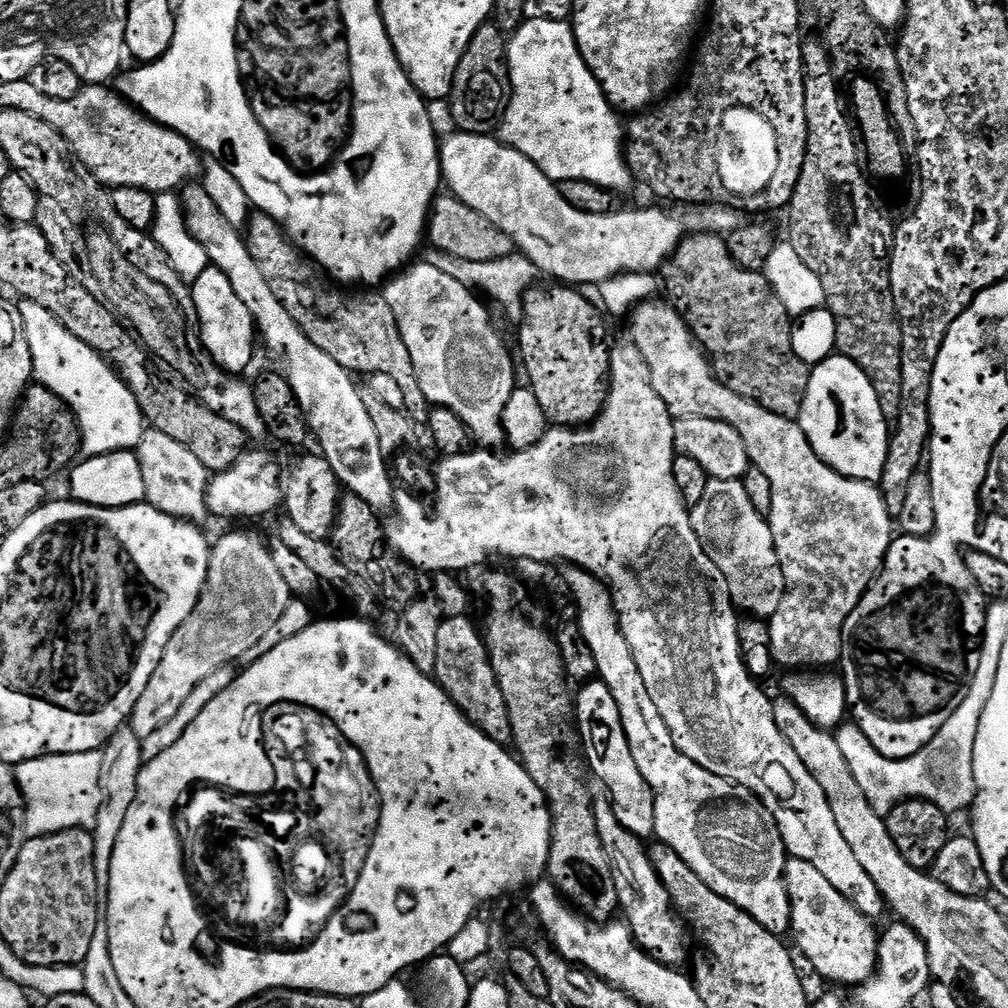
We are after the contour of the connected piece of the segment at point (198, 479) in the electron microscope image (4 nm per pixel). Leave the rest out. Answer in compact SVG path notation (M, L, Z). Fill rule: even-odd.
M155 430L145 431L143 438L134 449L142 466L142 476L146 482L146 494L144 500L153 504L158 510L162 510L171 516L177 516L180 520L189 522L204 522L209 519L208 510L208 482L210 473L198 457L186 450L182 442L174 442L170 434L162 434Z

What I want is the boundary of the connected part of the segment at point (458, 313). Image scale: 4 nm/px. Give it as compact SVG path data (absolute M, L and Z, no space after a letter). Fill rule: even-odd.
M423 262L413 263L397 272L383 285L382 295L386 302L390 302L390 310L394 310L402 342L406 342L406 350L410 350L414 374L418 374L422 394L426 394L429 405L454 410L454 414L458 414L458 418L462 418L462 422L468 427L469 437L475 443L476 440L480 443L477 445L488 450L499 449L499 444L503 445L506 440L502 414L506 410L506 404L510 402L510 394L514 394L518 386L518 364L514 359L513 349L511 352L507 342L500 337L487 306L479 300L481 297L473 289L458 282L458 278L450 278L450 274L442 274L442 270Z

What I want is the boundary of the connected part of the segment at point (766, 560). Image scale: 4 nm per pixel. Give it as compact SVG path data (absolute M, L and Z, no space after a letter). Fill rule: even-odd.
M709 479L702 502L691 505L690 511L694 534L698 534L714 566L722 570L737 609L744 611L745 608L756 616L771 618L784 597L784 575L774 546L774 534L765 513L754 510L744 481Z

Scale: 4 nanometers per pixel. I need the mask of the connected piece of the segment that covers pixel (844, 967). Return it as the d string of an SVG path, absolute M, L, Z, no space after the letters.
M789 859L784 871L792 903L791 935L796 935L799 955L812 963L812 968L828 980L859 986L876 975L880 955L880 936L869 917L864 916L810 862Z

